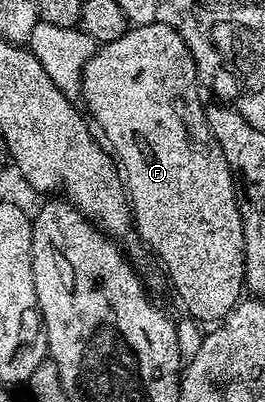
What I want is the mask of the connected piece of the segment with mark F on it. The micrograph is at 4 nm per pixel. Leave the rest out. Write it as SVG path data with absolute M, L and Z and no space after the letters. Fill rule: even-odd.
M142 23L140 25L130 26L123 33L123 37L115 37L115 41L103 43L98 46L91 61L83 69L81 78L80 98L85 99L89 106L88 114L93 114L92 122L101 126L100 134L105 134L104 142L108 150L115 156L120 170L123 172L123 182L126 192L129 196L129 205L133 212L133 226L144 246L150 252L153 251L161 258L161 263L165 266L165 271L169 274L169 279L173 282L173 291L181 298L183 306L189 310L188 314L198 321L213 319L212 321L224 320L225 316L237 306L243 295L245 285L245 258L243 257L243 240L241 240L241 226L237 220L236 207L233 206L233 193L229 183L229 166L227 157L221 151L221 146L215 141L211 133L209 123L205 120L203 102L201 95L197 92L199 80L197 78L197 66L179 33L171 29L171 25L162 23Z

